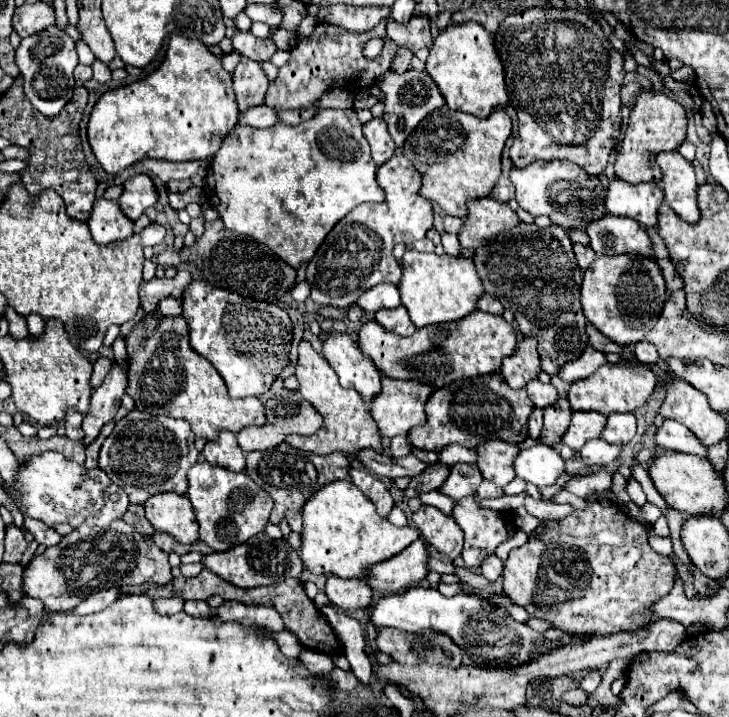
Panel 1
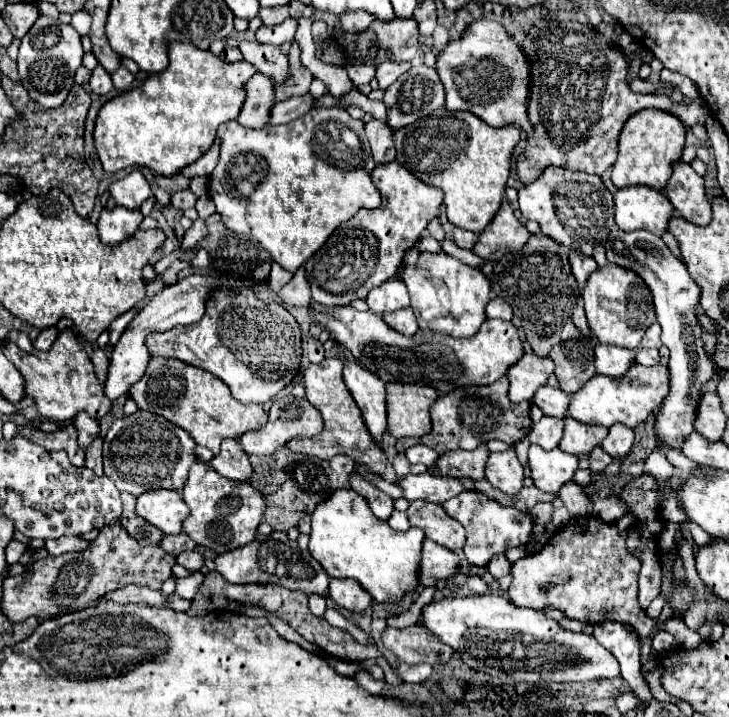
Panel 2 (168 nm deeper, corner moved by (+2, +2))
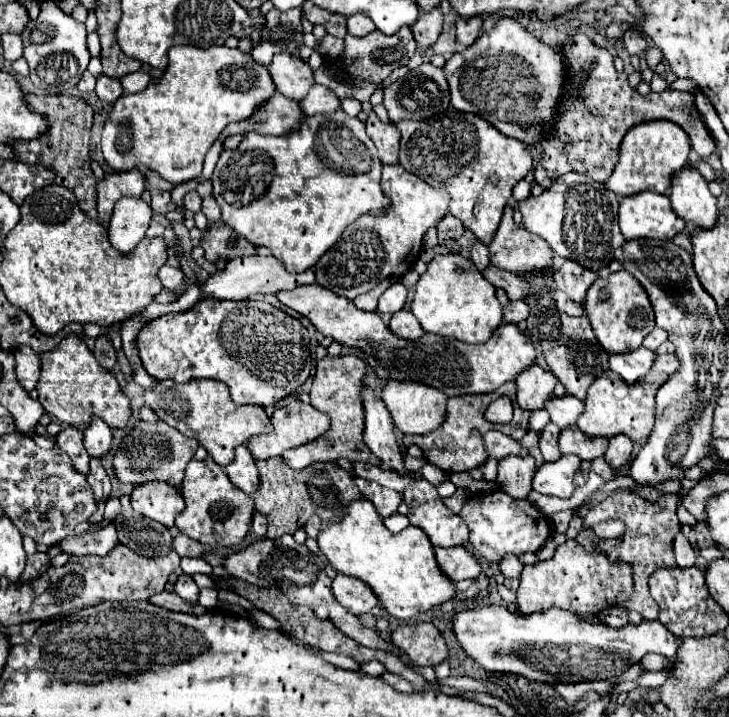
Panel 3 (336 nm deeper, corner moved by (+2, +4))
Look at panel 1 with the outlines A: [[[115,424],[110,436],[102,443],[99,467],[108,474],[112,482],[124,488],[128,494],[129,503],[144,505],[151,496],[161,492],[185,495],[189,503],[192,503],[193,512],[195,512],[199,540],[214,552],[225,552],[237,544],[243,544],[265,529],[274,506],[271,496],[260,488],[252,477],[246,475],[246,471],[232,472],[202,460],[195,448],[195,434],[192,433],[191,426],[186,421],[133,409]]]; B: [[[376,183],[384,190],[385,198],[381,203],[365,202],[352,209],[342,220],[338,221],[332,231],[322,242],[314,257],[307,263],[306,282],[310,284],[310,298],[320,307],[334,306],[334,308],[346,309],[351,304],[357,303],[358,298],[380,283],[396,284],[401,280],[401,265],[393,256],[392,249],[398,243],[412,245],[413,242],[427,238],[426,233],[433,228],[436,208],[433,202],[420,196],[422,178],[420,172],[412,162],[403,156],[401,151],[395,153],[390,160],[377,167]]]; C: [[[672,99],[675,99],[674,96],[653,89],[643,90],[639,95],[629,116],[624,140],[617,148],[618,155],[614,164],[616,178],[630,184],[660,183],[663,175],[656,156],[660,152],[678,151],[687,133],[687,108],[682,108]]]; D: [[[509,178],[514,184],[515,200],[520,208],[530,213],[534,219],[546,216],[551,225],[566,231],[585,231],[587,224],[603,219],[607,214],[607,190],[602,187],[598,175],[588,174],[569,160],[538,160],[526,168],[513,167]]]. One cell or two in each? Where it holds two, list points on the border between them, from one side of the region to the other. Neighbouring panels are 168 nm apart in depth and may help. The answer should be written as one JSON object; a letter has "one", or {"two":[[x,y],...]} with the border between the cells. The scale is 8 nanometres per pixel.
{"A":{"two":[[200,459],[186,473],[187,488],[185,495]]},"B":"one","C":"one","D":"one"}

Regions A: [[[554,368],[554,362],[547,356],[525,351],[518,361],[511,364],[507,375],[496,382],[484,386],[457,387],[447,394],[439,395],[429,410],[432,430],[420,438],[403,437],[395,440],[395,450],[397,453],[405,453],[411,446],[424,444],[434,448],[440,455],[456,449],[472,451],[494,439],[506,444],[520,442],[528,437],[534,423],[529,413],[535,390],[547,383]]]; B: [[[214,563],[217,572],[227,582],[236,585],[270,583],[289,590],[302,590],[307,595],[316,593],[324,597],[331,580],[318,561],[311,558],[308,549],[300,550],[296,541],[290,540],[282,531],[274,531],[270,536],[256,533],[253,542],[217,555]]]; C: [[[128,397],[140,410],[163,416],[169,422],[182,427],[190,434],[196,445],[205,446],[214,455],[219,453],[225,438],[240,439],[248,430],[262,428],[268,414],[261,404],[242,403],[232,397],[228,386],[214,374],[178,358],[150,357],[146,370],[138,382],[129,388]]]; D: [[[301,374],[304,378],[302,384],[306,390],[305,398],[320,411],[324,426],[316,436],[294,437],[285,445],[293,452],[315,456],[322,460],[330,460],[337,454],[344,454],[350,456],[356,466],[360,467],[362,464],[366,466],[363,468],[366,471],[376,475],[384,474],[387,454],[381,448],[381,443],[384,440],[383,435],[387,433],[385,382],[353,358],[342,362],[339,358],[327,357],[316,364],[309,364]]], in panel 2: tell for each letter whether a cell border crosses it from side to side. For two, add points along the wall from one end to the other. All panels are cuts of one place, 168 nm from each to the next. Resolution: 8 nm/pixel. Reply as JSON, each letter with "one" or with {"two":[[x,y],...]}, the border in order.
{"A":{"two":[[507,375],[507,396],[515,402],[523,400],[531,402]]},"B":"one","C":"one","D":{"two":[[343,362],[343,383],[359,409],[371,437],[380,445]]}}

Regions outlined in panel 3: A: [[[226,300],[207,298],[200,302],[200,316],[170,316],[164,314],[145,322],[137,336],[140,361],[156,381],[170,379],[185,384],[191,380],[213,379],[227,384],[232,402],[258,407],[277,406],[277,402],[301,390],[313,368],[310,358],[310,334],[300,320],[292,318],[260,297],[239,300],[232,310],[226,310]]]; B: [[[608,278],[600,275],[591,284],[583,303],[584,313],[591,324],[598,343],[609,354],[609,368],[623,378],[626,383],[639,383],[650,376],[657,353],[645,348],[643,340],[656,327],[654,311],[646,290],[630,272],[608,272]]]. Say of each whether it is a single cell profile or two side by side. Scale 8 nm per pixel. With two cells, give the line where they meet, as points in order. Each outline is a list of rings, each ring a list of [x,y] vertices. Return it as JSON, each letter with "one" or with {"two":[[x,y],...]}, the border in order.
{"A":"one","B":{"two":[[643,345],[624,354],[609,355]]}}

